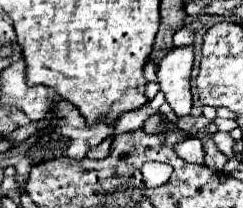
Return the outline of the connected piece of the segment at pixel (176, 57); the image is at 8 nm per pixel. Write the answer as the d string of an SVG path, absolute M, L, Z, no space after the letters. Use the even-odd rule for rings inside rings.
M180 47L172 49L158 65L158 87L166 97L166 103L172 111L182 117L192 109L192 93L190 93L190 71L194 65L194 49Z

